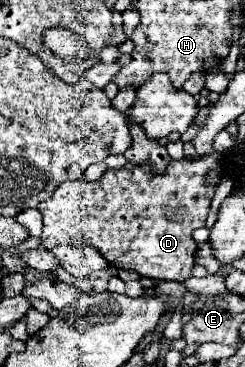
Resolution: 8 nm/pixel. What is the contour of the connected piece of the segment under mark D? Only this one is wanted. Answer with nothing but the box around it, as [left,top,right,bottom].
[37,155,221,283]

